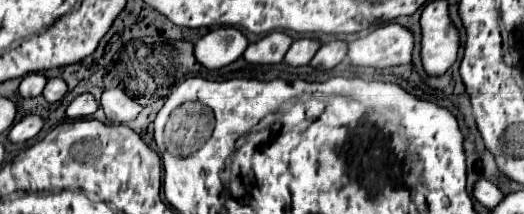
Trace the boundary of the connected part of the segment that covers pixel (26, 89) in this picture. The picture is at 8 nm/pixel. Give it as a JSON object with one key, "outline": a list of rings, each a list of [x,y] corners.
{"outline":[[[32,73],[32,75],[26,75],[20,83],[20,97],[22,99],[32,99],[32,97],[38,97],[42,95],[42,89],[46,85],[46,77],[42,73]]]}

